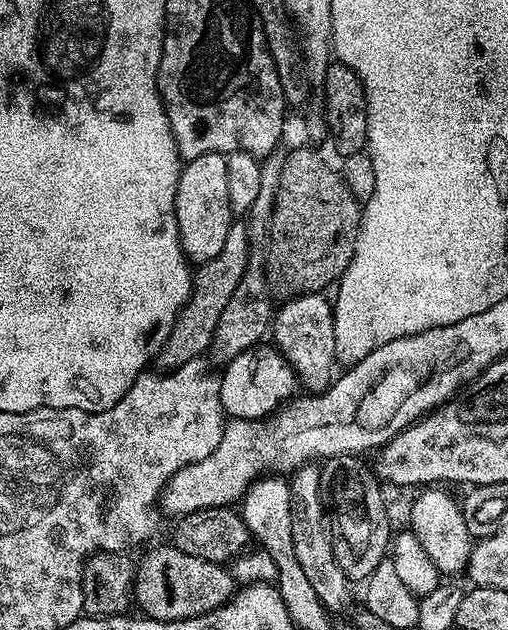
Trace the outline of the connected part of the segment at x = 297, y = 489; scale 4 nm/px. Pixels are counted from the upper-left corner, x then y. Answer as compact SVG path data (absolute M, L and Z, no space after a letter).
M304 464L294 471L293 477L290 479L291 539L297 564L301 564L301 569L305 571L305 577L309 580L309 584L313 584L313 592L317 592L321 604L327 607L328 611L336 612L335 610L346 608L347 601L351 598L352 583L335 559L323 509L323 497L319 491L319 471L318 465Z

